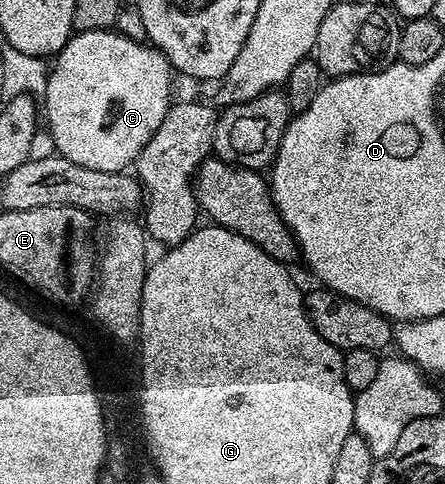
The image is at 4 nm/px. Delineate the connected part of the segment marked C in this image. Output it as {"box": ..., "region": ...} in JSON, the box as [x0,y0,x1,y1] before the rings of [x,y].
{"box":[43,30,171,171],"region":[[[116,30],[77,32],[70,36],[63,51],[58,52],[52,61],[49,81],[43,93],[43,112],[49,115],[49,132],[57,147],[54,148],[56,155],[91,170],[126,171],[169,113],[169,72],[171,65],[162,52]]]}

